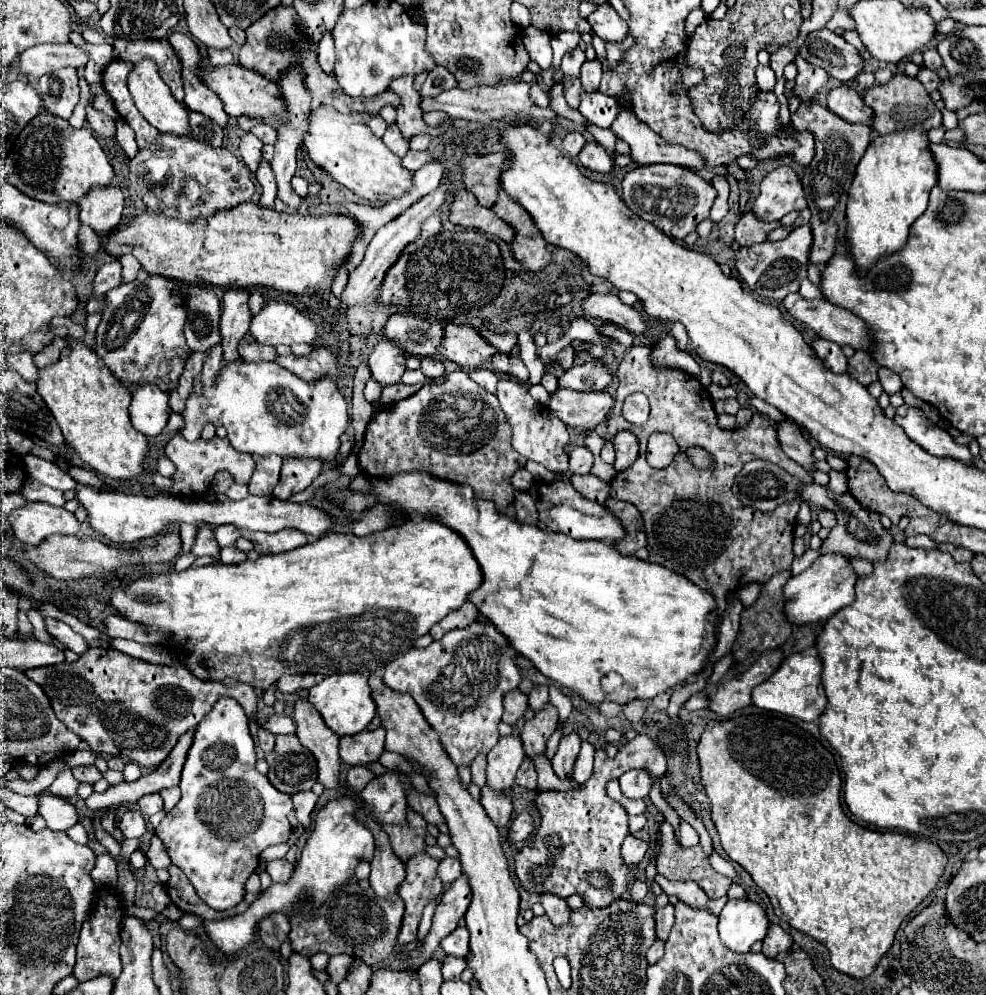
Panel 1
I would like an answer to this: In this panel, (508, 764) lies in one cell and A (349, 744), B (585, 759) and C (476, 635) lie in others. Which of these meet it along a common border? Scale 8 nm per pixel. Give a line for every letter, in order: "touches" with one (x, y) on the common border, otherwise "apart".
A: apart
B: apart
C: touches (494, 745)

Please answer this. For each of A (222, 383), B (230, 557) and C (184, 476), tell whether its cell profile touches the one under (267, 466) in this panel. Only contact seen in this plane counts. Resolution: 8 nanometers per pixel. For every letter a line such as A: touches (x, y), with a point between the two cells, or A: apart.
A: touches (274, 454)
B: apart
C: touches (252, 474)

